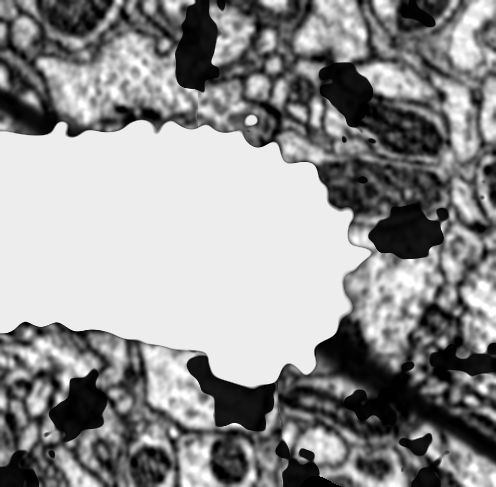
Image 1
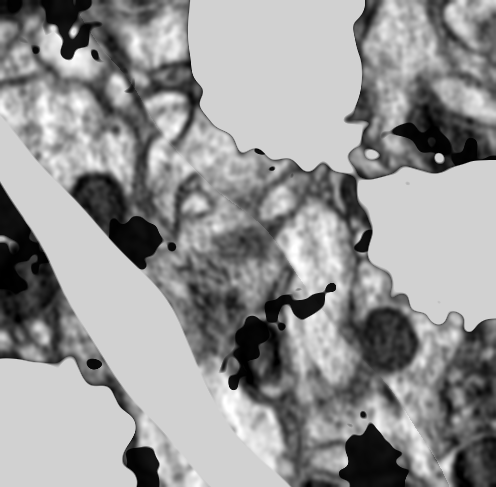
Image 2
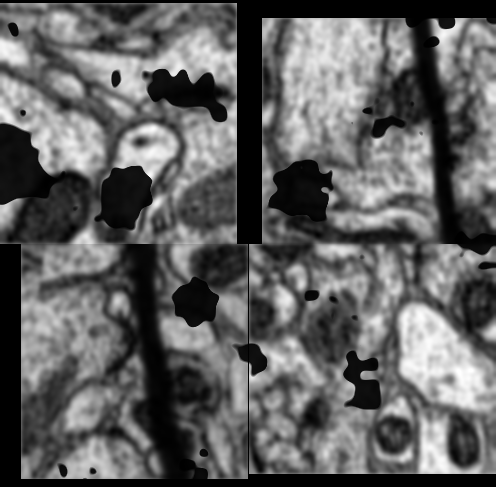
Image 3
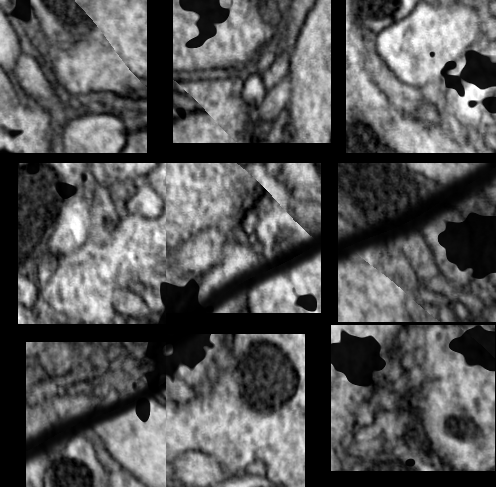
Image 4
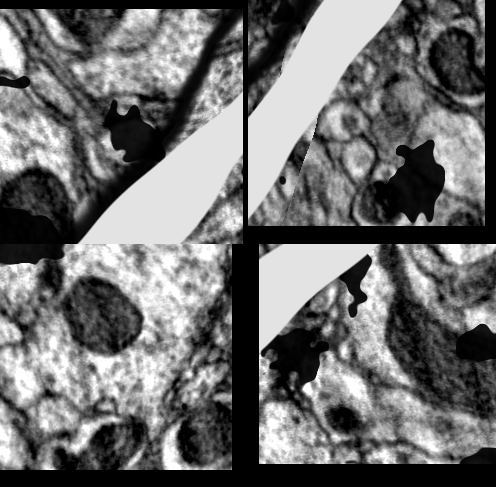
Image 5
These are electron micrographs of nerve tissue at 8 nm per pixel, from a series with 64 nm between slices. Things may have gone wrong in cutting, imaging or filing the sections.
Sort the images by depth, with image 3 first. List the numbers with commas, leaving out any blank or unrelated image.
3, 1, 2, 4, 5

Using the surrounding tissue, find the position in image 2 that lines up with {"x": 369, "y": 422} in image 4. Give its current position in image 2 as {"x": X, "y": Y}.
{"x": 463, "y": 405}

